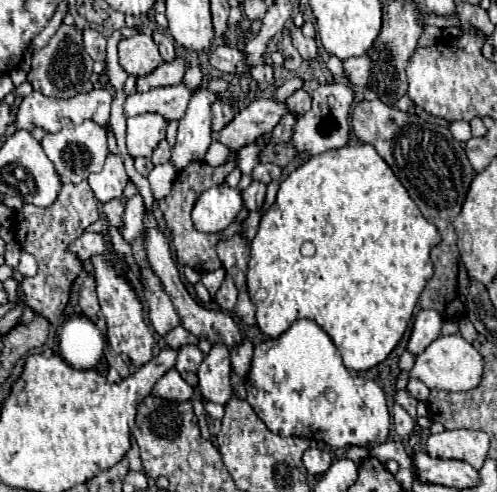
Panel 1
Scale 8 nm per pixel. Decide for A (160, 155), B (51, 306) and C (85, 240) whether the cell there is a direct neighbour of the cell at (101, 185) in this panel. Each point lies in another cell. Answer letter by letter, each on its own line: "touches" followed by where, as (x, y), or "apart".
A: apart
B: touches (92, 192)
C: apart

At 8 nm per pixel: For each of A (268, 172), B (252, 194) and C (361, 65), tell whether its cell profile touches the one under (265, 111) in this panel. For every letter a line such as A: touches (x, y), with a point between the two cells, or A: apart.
A: apart
B: apart
C: apart

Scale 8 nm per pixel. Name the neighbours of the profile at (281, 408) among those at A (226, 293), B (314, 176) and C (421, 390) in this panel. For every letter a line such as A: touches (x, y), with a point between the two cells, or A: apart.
A: apart
B: touches (328, 337)
C: apart

